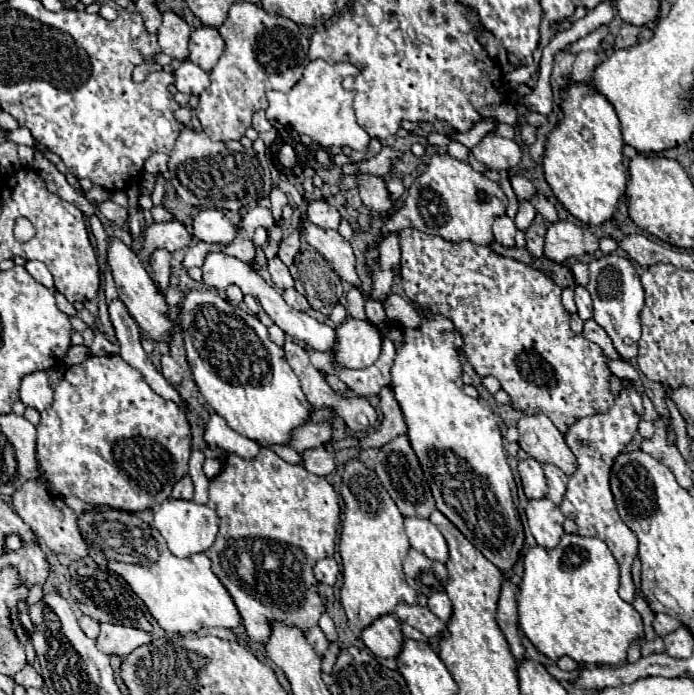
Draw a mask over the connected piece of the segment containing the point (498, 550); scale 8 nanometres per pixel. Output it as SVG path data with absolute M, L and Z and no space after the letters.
M424 316L424 324L418 330L404 332L404 344L396 346L396 358L392 366L392 390L408 424L408 438L420 460L424 476L432 488L436 508L500 570L508 572L524 546L524 530L514 506L510 484L514 482L512 470L506 462L504 440L494 412L478 398L470 398L462 392L462 370L458 362L460 334L444 316Z

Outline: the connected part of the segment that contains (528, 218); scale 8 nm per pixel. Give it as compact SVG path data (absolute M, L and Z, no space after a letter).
M520 200L520 210L518 210L516 218L514 218L516 226L518 226L518 228L524 232L524 230L526 230L526 228L532 224L534 216L536 216L536 210L534 210L534 206L532 206L528 200Z

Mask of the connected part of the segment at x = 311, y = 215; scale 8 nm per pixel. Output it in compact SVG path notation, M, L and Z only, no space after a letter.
M314 200L306 214L308 214L308 222L320 228L338 228L340 224L340 212L326 200Z

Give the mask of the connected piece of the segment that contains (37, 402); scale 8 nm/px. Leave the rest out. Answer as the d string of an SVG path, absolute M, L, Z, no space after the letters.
M40 370L32 376L26 376L20 384L20 400L24 406L32 406L38 412L46 410L52 404L52 394L58 382L62 380L62 372L52 370Z

